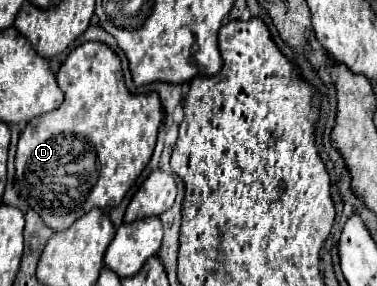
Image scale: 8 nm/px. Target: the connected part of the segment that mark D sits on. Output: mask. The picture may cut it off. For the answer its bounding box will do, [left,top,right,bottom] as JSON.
[16,42,162,230]

